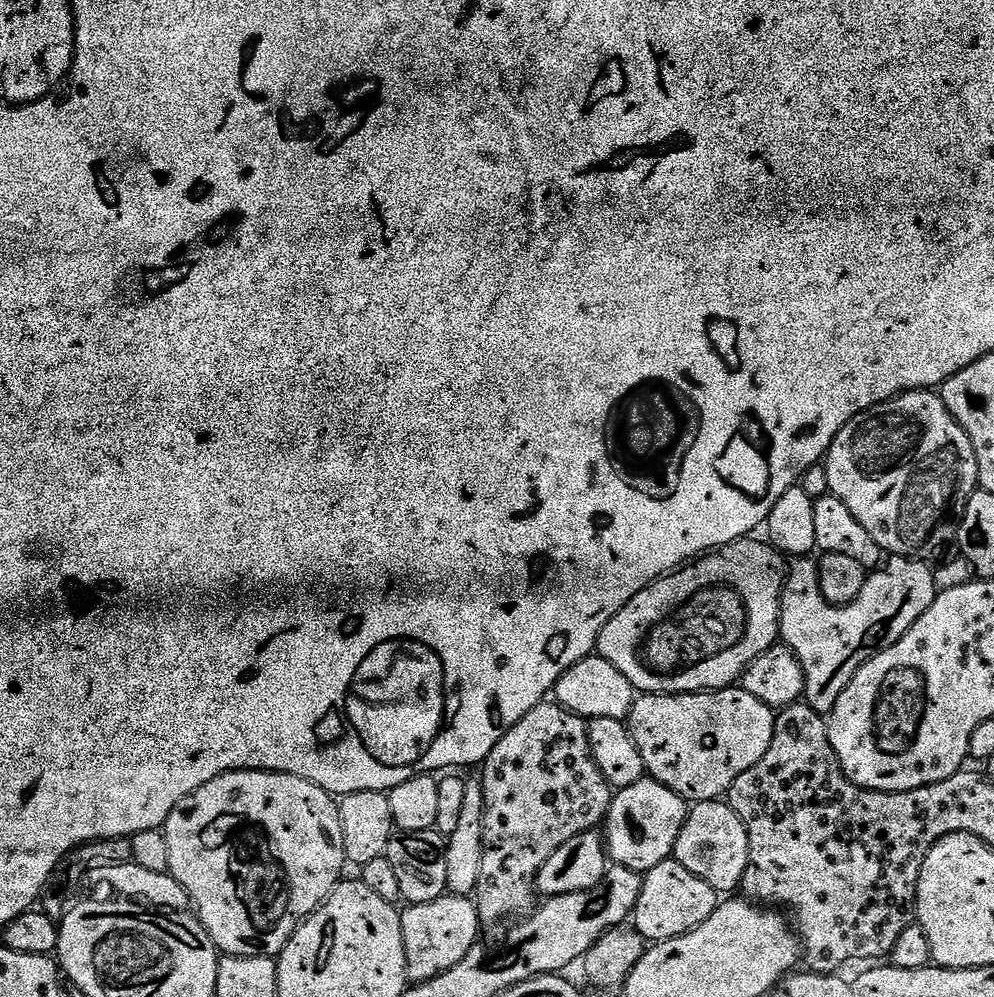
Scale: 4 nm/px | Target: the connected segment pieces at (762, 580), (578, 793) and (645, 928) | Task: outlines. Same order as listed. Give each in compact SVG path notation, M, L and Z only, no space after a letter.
M756 539L736 540L733 544L726 544L723 548L717 548L701 555L669 572L668 575L660 577L659 580L655 580L650 586L646 586L646 590L634 594L634 598L630 598L630 602L626 602L626 606L622 606L622 610L618 610L618 614L614 614L614 618L610 618L610 622L606 622L602 634L596 640L598 655L606 658L606 662L610 662L610 666L618 666L618 670L622 670L622 674L626 674L626 678L630 678L630 682L640 694L707 692L718 688L733 687L743 677L750 662L754 662L754 658L766 654L766 650L770 650L773 644L777 643L780 635L780 596L784 593L786 572L782 564L780 568L781 553L777 552L771 543L765 542L763 539L761 539L762 541Z
M541 702L538 706L534 706L534 710L530 710L530 714L526 714L526 718L522 718L513 728L508 729L503 738L498 742L498 746L494 746L494 750L490 750L490 754L482 765L482 771L484 771L484 776L482 775L484 800L488 803L488 808L484 811L482 874L478 874L478 886L474 893L474 899L476 901L476 908L480 912L481 925L488 926L488 924L496 924L499 920L506 919L507 916L516 916L512 918L527 917L537 907L536 875L546 862L546 858L550 858L550 854L554 854L554 850L558 850L558 846L570 842L570 838L579 836L582 832L593 831L597 827L596 823L599 820L601 823L607 817L608 808L612 805L614 792L606 782L602 770L598 770L598 766L592 760L592 751L590 750L590 742L588 741L588 725L585 717L576 716L555 702Z
M675 858L663 860L649 872L643 873L642 879L644 885L642 894L638 894L634 923L649 942L678 938L702 926L702 922L714 914L718 894L702 878L690 874L690 870L686 870L686 866L679 864Z

